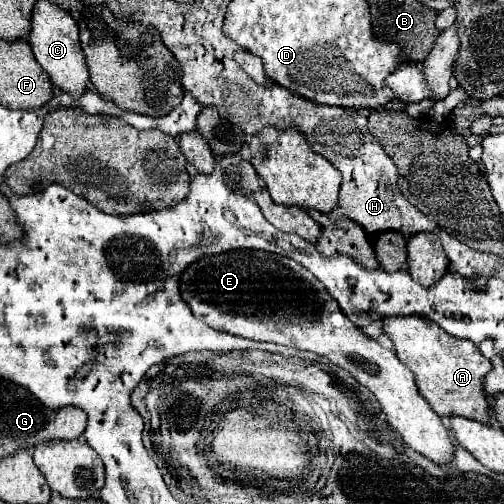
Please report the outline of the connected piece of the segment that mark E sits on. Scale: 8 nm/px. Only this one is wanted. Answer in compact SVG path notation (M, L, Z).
M233 250L205 256L181 272L179 290L191 312L215 330L327 356L375 394L389 426L401 434L407 446L433 462L443 464L451 460L453 440L449 428L445 428L443 420L417 392L413 372L399 362L393 350L359 332L343 316L339 304L331 300L323 284L295 260L263 250Z

